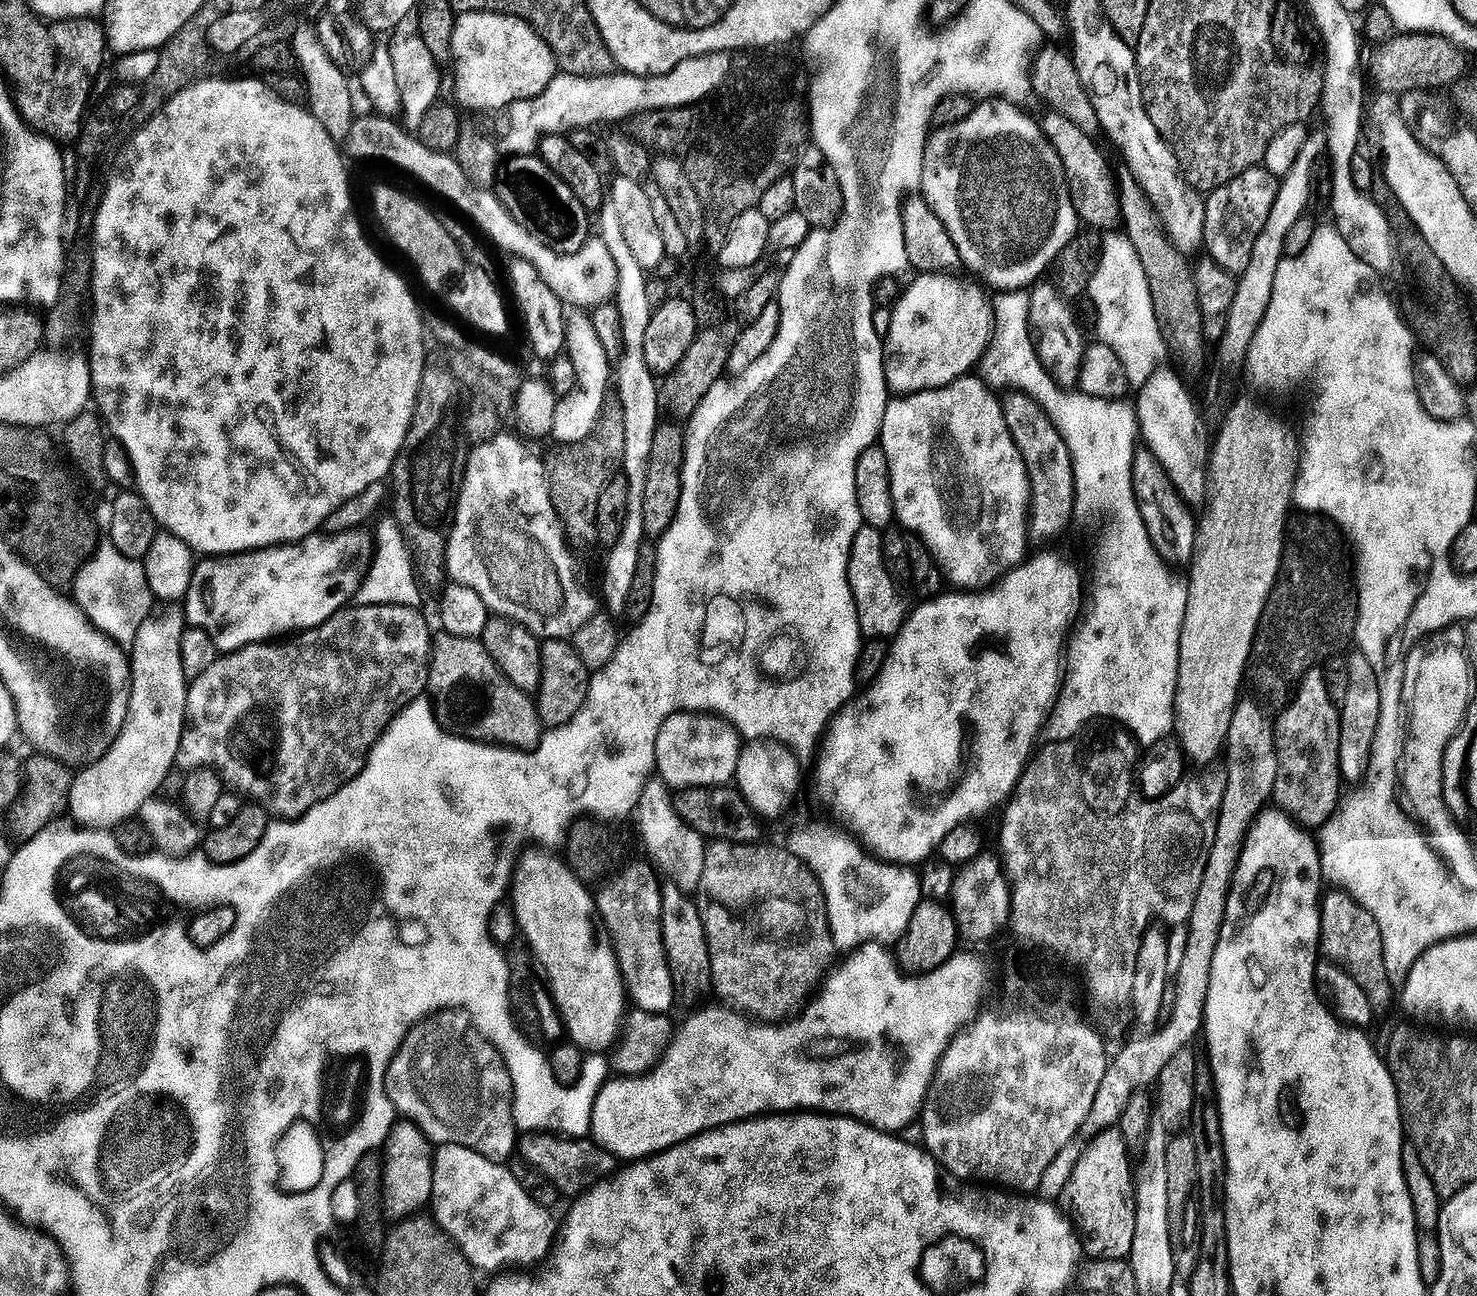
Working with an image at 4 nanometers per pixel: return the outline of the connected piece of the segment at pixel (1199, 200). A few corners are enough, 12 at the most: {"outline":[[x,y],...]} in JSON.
{"outline":[[1098,112],[1175,249],[1194,258],[1208,219],[1177,154],[1143,112]]}

